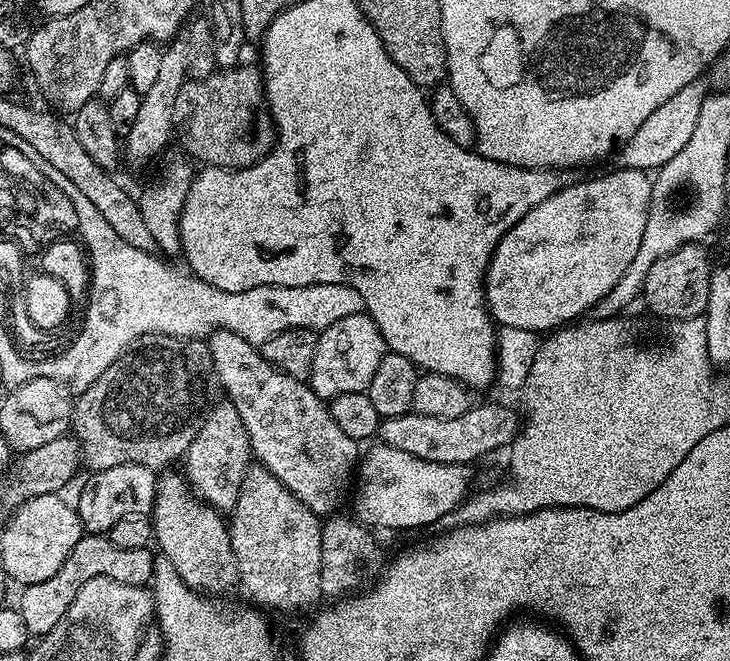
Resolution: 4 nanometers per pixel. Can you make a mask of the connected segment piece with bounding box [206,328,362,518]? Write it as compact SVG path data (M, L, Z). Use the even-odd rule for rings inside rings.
M217 328L206 343L212 359L212 371L218 377L218 384L225 388L226 399L238 410L242 422L246 426L246 434L250 434L252 455L258 461L259 467L270 470L290 494L294 494L315 516L327 518L339 513L344 499L349 499L350 489L358 471L358 461L362 456L361 445L350 434L345 434L339 428L338 422L330 414L328 404L314 394L314 390L305 381L290 378L282 370L275 368L260 353L259 347L246 338L238 338L225 328Z

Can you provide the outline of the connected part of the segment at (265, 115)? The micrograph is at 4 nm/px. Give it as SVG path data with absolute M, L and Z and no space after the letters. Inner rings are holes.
M237 66L225 68L209 74L201 80L185 80L178 98L174 101L172 127L175 139L180 139L179 147L193 161L210 168L249 168L270 151L276 142L276 123L272 120L272 110L268 107L268 97L264 94L264 77L261 69Z

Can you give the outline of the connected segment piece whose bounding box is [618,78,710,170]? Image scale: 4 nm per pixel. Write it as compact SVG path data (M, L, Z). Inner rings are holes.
M701 78L682 86L676 94L662 102L662 106L654 110L654 114L648 115L646 122L642 122L642 126L638 126L638 130L634 130L632 137L625 140L619 149L619 163L626 168L655 170L670 162L670 158L674 158L674 154L678 154L678 150L682 150L682 146L686 146L686 142L690 142L694 134L694 125L698 122L702 102L710 94L706 81L707 79Z

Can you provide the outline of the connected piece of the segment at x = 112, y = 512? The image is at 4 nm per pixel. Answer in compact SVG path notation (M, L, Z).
M123 464L110 466L110 470L92 472L89 480L80 488L80 497L74 500L74 507L80 516L80 524L88 534L107 534L114 522L130 514L151 513L156 501L157 473L146 466Z

